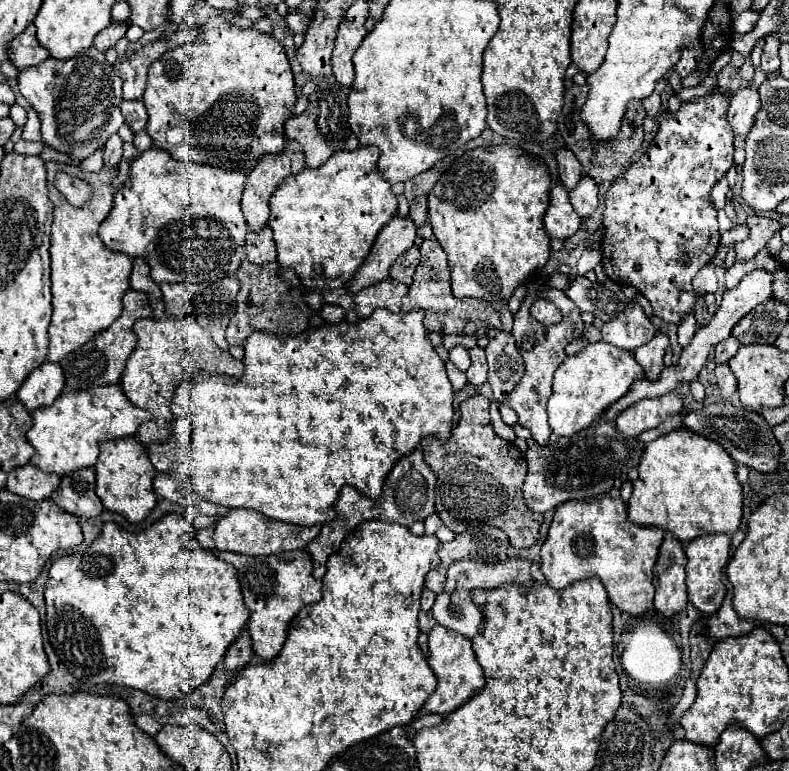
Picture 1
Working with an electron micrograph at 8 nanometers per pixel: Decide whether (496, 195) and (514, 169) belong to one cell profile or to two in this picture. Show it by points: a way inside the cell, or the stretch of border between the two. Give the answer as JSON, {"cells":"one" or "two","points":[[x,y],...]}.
{"cells":"one","points":[[507,180]]}

